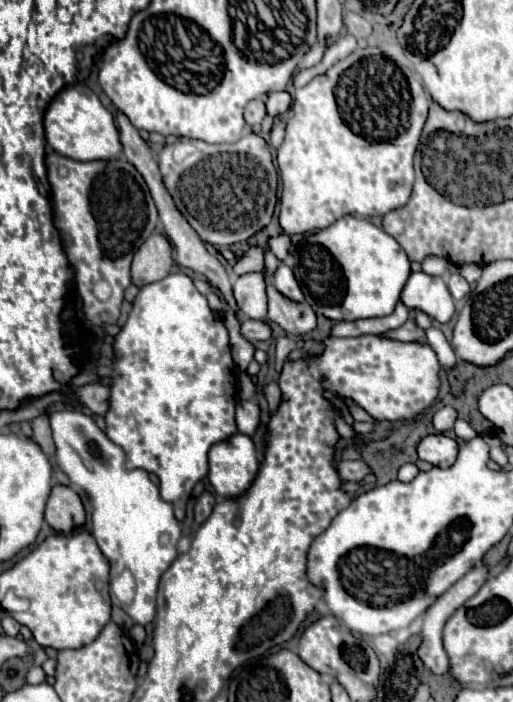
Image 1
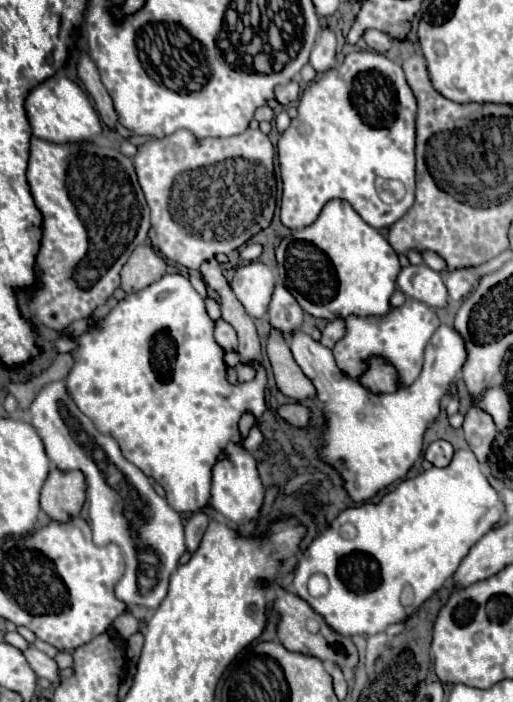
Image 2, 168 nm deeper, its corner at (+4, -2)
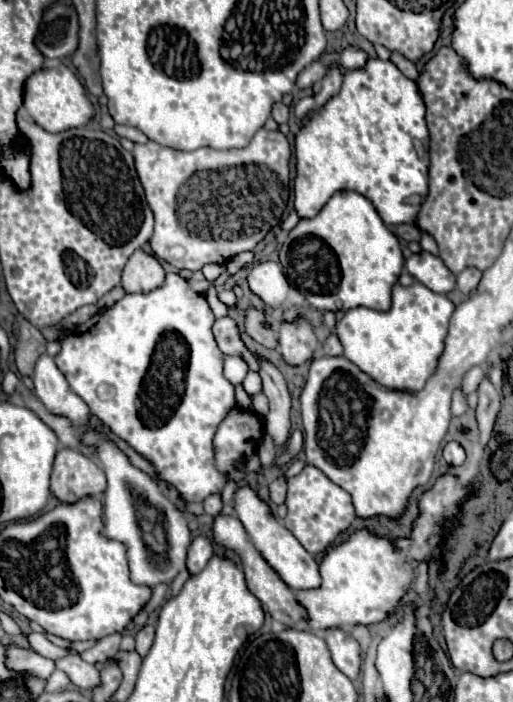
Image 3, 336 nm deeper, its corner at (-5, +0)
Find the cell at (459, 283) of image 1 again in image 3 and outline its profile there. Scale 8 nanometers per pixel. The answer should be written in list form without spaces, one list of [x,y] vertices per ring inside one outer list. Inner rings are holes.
[[[466,268],[464,272],[460,272],[456,276],[456,288],[462,292],[462,294],[470,294],[474,290],[474,286],[478,286],[482,278],[482,272],[476,270],[476,268]]]

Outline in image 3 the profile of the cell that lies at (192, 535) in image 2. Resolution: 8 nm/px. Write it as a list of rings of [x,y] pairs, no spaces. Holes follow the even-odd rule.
[[[198,536],[192,540],[190,548],[188,548],[188,556],[186,556],[186,568],[190,572],[190,576],[196,576],[198,572],[204,570],[204,566],[208,564],[208,560],[212,558],[212,542],[206,536]]]

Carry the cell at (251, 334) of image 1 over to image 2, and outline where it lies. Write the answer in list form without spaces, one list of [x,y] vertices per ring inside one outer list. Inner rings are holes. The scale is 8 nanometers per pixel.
[[[217,320],[215,340],[223,350],[237,350],[237,332],[225,320]]]

